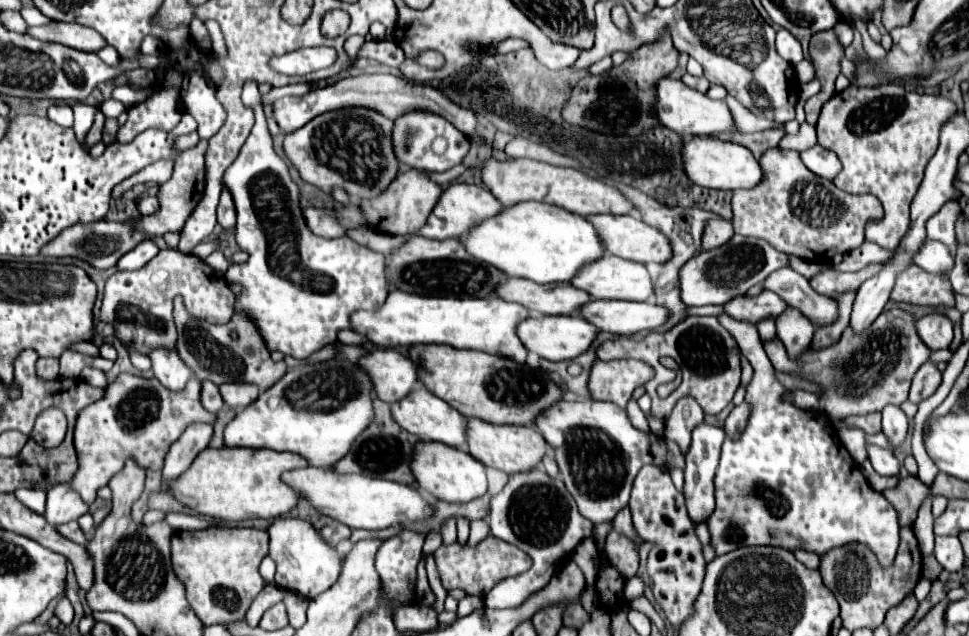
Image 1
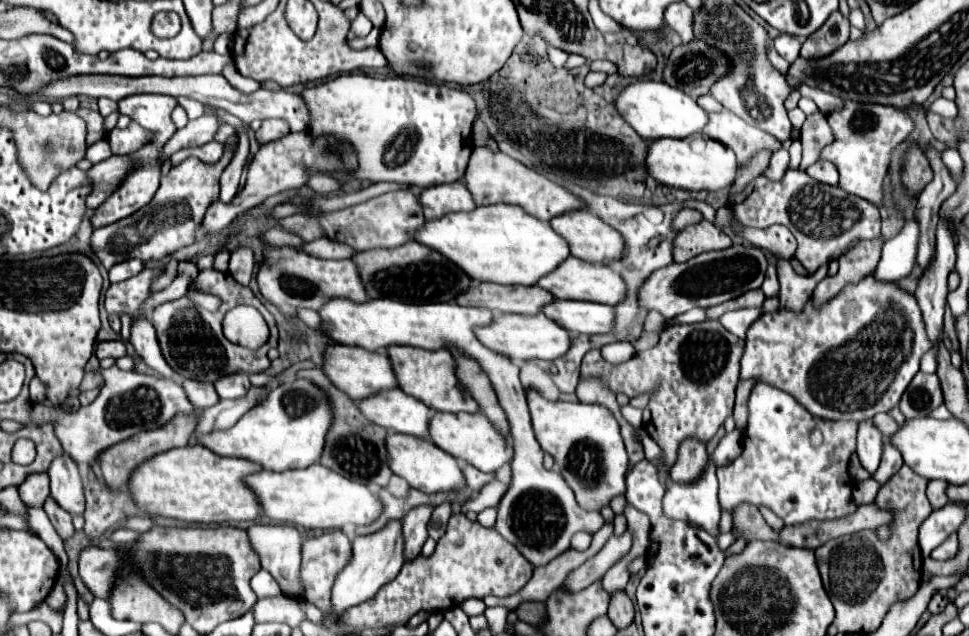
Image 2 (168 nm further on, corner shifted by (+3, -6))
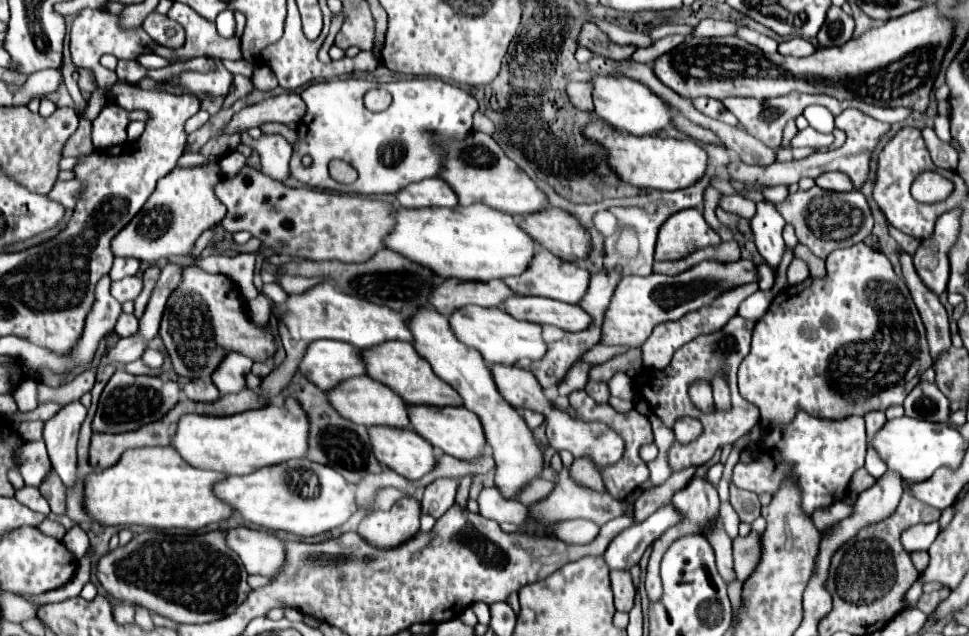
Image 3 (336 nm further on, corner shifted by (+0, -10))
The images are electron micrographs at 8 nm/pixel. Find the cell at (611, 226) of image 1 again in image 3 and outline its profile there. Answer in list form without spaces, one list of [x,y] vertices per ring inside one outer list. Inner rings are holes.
[[[542,208],[520,220],[520,228],[554,256],[578,264],[590,252],[590,236],[574,216],[560,208]]]

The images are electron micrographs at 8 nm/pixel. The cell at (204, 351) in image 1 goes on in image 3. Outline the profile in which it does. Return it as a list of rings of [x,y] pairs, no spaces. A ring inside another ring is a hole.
[[[196,266],[182,272],[182,282],[170,294],[160,338],[164,340],[174,370],[188,378],[210,376],[228,352],[242,352],[254,362],[266,360],[276,352],[270,328],[262,330],[246,316],[236,284],[222,274],[208,274]]]

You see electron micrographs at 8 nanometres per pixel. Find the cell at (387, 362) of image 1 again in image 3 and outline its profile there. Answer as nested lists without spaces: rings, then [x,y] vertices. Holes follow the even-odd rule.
[[[314,340],[304,352],[298,370],[312,384],[326,390],[340,384],[340,380],[362,376],[364,364],[360,360],[360,350],[352,348],[352,344],[340,340]]]

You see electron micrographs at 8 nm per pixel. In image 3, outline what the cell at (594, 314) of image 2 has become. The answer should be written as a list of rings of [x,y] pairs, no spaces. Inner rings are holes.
[[[510,296],[500,304],[500,308],[514,316],[516,320],[536,322],[536,324],[552,324],[568,332],[578,332],[588,328],[592,320],[584,310],[576,304],[564,304],[550,298],[536,298],[536,296]]]

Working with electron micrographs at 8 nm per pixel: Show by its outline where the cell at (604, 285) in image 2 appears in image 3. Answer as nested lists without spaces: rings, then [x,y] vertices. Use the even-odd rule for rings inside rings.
[[[540,248],[540,252],[534,254],[534,258],[530,260],[530,266],[520,274],[520,276],[510,276],[506,280],[502,280],[508,288],[512,288],[514,294],[524,294],[524,296],[544,296],[544,298],[552,298],[552,300],[560,300],[560,302],[568,302],[568,304],[578,304],[588,288],[588,270],[560,260],[556,256],[552,256],[552,252]]]

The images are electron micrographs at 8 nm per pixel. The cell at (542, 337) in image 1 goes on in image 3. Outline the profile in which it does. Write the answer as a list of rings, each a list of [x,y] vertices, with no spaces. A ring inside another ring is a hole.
[[[458,308],[448,316],[452,332],[470,348],[476,348],[488,364],[516,364],[522,358],[540,360],[546,352],[546,342],[542,338],[542,326],[532,322],[522,322],[502,312],[500,308]]]

